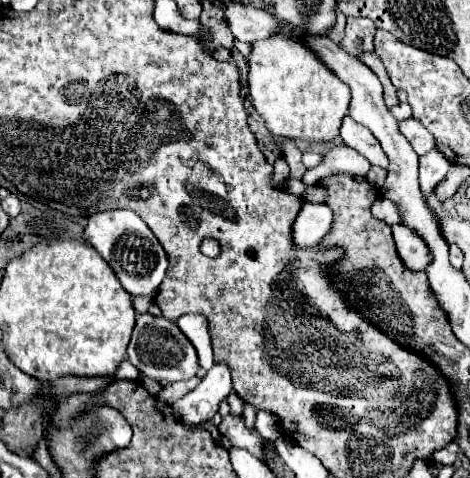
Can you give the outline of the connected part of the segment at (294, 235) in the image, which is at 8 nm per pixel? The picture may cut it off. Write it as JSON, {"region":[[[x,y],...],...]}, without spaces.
{"region":[[[305,202],[291,226],[291,240],[295,248],[309,248],[319,244],[319,240],[331,228],[331,210],[325,204]]]}

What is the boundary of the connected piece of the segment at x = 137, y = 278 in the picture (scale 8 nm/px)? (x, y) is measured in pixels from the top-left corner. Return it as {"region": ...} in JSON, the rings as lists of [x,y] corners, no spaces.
{"region":[[[107,210],[89,216],[87,228],[83,232],[83,240],[93,246],[103,260],[115,270],[121,286],[133,296],[155,294],[161,280],[165,278],[165,270],[169,266],[167,254],[149,226],[131,210]]]}

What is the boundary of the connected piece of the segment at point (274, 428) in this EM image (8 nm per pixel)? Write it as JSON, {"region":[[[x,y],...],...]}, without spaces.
{"region":[[[259,410],[259,412],[257,412],[255,426],[257,426],[257,430],[261,432],[261,436],[263,436],[265,440],[275,440],[275,438],[281,436],[281,430],[279,430],[279,418],[277,418],[277,416],[271,416],[269,412]]]}

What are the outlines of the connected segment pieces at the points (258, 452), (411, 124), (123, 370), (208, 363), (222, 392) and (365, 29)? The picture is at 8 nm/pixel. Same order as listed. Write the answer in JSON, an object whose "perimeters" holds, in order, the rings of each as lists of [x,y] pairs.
{"perimeters":[[[[227,414],[221,424],[217,426],[219,434],[227,436],[231,446],[235,448],[243,448],[247,452],[251,452],[253,456],[257,456],[259,460],[267,462],[267,456],[265,456],[265,446],[263,446],[263,438],[259,436],[259,432],[253,428],[247,428],[245,426],[245,420],[243,416],[233,416],[233,414]]],[[[413,118],[405,120],[405,122],[399,122],[399,130],[401,134],[409,140],[409,144],[413,146],[413,150],[421,156],[421,154],[427,154],[429,150],[435,148],[435,140],[433,136],[419,124],[415,122]]],[[[123,360],[115,372],[115,378],[139,378],[139,370],[129,360]]],[[[185,314],[177,320],[179,329],[195,346],[199,354],[199,364],[209,370],[213,366],[213,350],[211,350],[211,332],[207,318],[201,314]]],[[[215,364],[207,376],[183,398],[175,400],[173,412],[187,424],[207,422],[219,410],[219,402],[231,392],[231,372],[227,364]]],[[[347,18],[345,38],[341,42],[343,50],[359,58],[361,52],[373,50],[373,36],[375,36],[375,24],[367,18]]]]}

